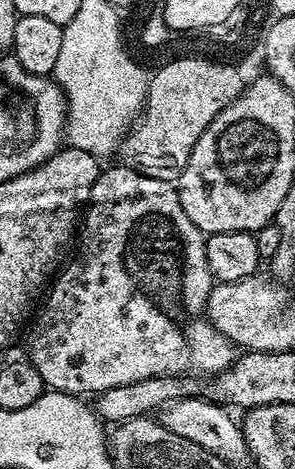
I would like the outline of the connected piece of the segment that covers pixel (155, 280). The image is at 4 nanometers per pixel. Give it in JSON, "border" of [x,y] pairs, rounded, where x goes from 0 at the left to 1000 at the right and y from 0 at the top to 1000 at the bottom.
{"border":[[[359,356],[329,377],[322,397],[302,416],[302,433],[285,446],[281,467],[268,478],[268,510],[258,514],[254,535],[176,599],[159,629],[149,633],[153,650],[142,652],[139,667],[132,667],[132,657],[122,672],[108,676],[105,689],[95,693],[95,699],[102,697],[98,719],[85,725],[85,742],[98,748],[92,768],[132,793],[149,825],[186,836],[227,836],[237,844],[264,849],[285,846],[292,842],[285,836],[325,840],[349,832],[376,832],[390,823],[431,823],[444,814],[485,814],[529,802],[719,806],[739,793],[786,785],[797,770],[790,727],[766,721],[742,704],[729,704],[729,695],[695,670],[708,620],[729,603],[715,576],[702,567],[698,497],[681,495],[675,482],[661,482],[661,473],[647,473],[647,465],[634,465],[634,456],[620,448],[620,431],[607,431],[607,414],[576,386],[498,380],[454,358],[393,356]]]}

